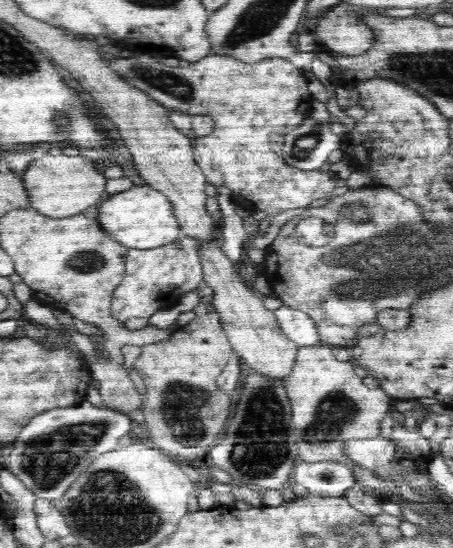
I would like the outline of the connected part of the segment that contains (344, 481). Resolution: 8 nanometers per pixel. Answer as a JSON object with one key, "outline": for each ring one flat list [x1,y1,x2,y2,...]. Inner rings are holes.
{"outline":[[299,459,291,477,297,479,297,483,301,483,309,493,325,497,341,497,356,483,355,476,345,464,329,460,305,462]]}

